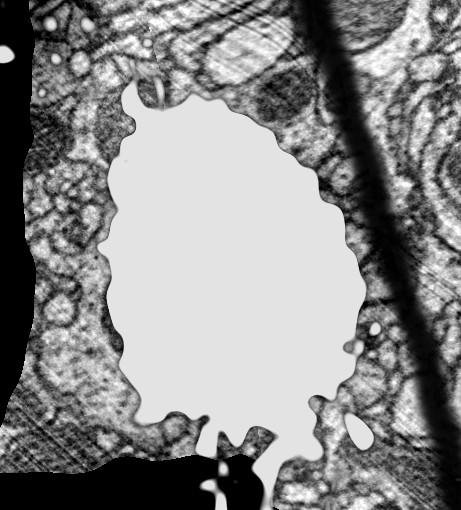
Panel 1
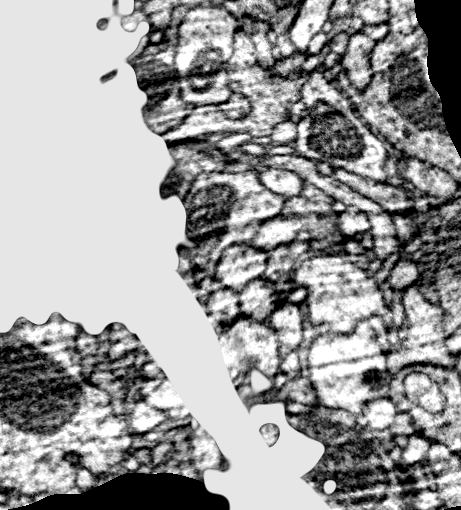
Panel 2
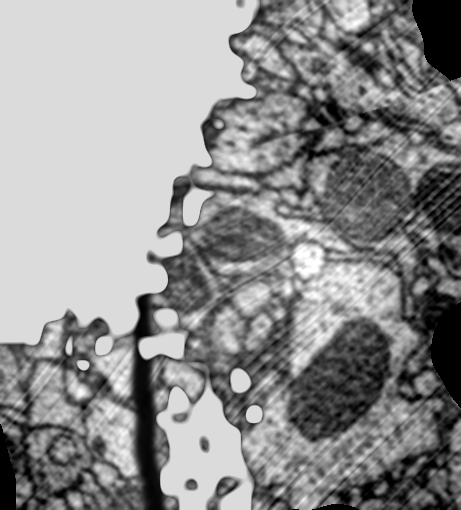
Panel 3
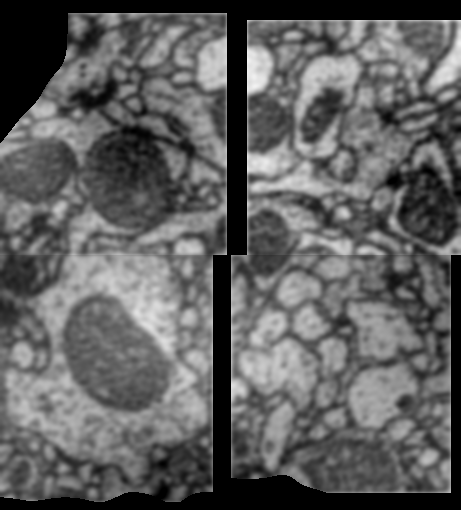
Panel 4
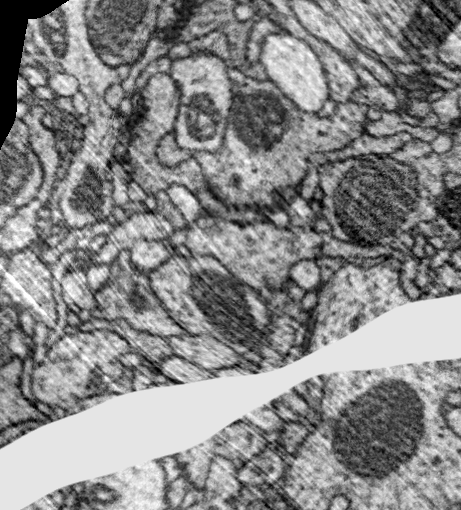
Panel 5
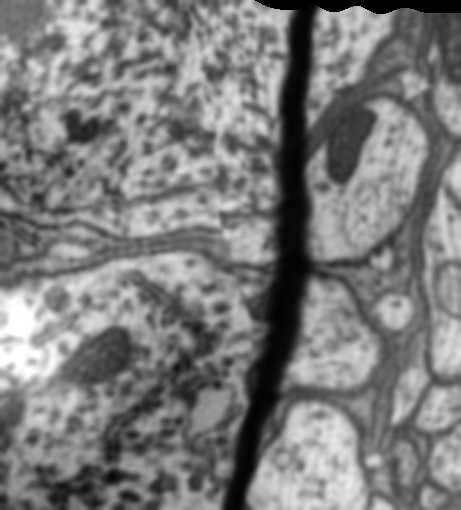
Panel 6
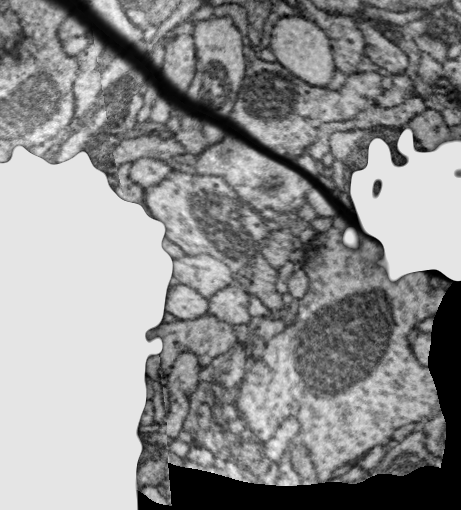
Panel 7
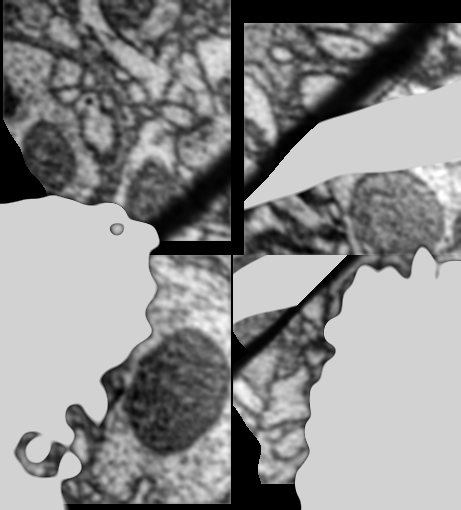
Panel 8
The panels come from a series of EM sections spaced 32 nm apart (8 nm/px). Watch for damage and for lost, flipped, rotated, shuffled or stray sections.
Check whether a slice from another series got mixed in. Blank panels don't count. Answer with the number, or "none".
6

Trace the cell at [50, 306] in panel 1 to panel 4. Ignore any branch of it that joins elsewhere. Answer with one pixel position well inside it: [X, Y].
[21, 355]

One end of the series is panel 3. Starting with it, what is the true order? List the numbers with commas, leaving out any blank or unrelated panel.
3, 4, 2, 8, 7, 5, 1

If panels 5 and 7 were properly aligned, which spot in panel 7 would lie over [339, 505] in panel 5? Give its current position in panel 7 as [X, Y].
[288, 429]

